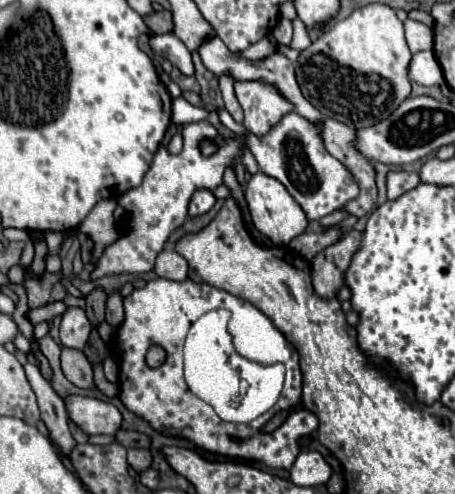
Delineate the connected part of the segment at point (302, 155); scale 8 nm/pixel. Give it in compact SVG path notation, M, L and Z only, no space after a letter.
M224 111L220 119L232 133L240 135L246 141L246 147L256 157L260 171L278 179L286 187L286 191L296 199L296 203L304 209L308 219L322 219L324 215L330 215L332 211L344 207L348 201L358 197L358 181L324 147L322 121L310 121L296 111L290 111L266 135L258 137L250 133L244 125L232 121L232 117Z

